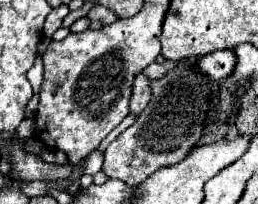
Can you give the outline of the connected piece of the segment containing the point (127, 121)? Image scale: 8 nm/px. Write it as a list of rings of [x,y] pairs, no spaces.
[[[129,114],[99,145],[98,149],[101,152],[105,152],[108,145],[113,142],[127,127],[131,126],[137,119],[137,116]]]

